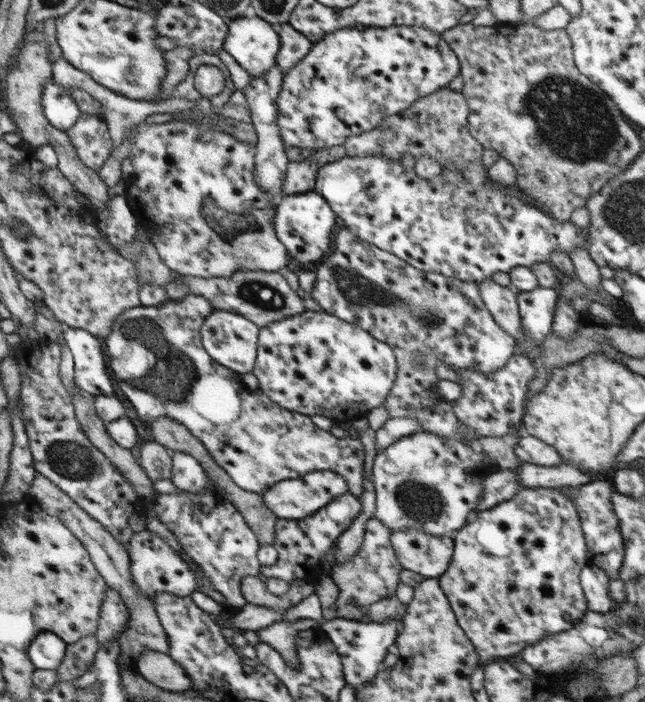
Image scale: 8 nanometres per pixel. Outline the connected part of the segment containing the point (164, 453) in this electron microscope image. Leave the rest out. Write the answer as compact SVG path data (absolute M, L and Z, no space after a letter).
M156 441L141 442L138 462L151 480L171 480L174 475L174 457Z

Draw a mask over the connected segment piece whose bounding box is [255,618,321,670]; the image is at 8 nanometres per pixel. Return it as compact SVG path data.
M300 618L294 622L274 622L266 628L256 630L260 643L266 642L270 644L274 650L278 650L282 654L282 658L286 660L286 664L294 670L300 668L300 659L296 655L296 636L301 631L319 627L321 621L312 618Z

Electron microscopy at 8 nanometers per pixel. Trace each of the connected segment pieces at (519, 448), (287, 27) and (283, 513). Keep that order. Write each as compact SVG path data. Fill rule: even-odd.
M526 434L520 436L520 440L515 446L516 456L520 462L535 464L538 466L556 466L562 463L560 454L553 446L546 444L536 436Z
M282 23L276 27L276 31L280 38L280 50L276 55L276 63L286 75L298 61L310 52L313 42L298 32L290 23Z
M314 471L306 474L301 480L287 479L278 482L261 496L264 506L269 507L278 519L298 520L310 516L328 502L348 492L347 482L342 476L332 471Z

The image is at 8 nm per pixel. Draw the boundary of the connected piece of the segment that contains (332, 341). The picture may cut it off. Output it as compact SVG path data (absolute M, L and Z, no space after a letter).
M306 310L259 327L253 369L259 390L271 402L291 412L324 416L335 424L351 424L383 406L397 371L397 361L388 344L324 311Z

